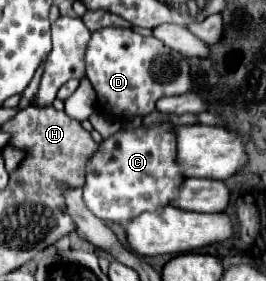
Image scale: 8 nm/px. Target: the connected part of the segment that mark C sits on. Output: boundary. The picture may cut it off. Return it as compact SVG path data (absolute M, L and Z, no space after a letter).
M162 124L150 128L140 126L136 130L120 130L100 144L100 152L90 160L90 166L86 167L86 182L83 187L84 204L94 216L104 222L126 224L142 212L160 210L170 204L184 176L180 176L180 172L176 172L176 164L172 164L172 156L176 156L176 140L172 140L172 132L168 132L168 128L172 126Z

